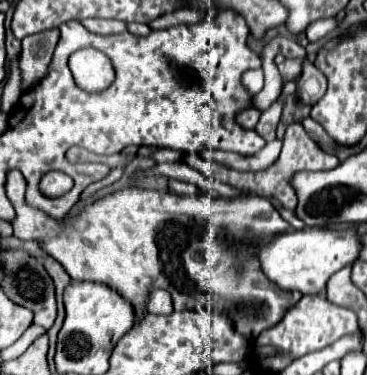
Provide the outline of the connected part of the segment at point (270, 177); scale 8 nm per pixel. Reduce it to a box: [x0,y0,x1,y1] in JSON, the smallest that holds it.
[189,124,339,208]

